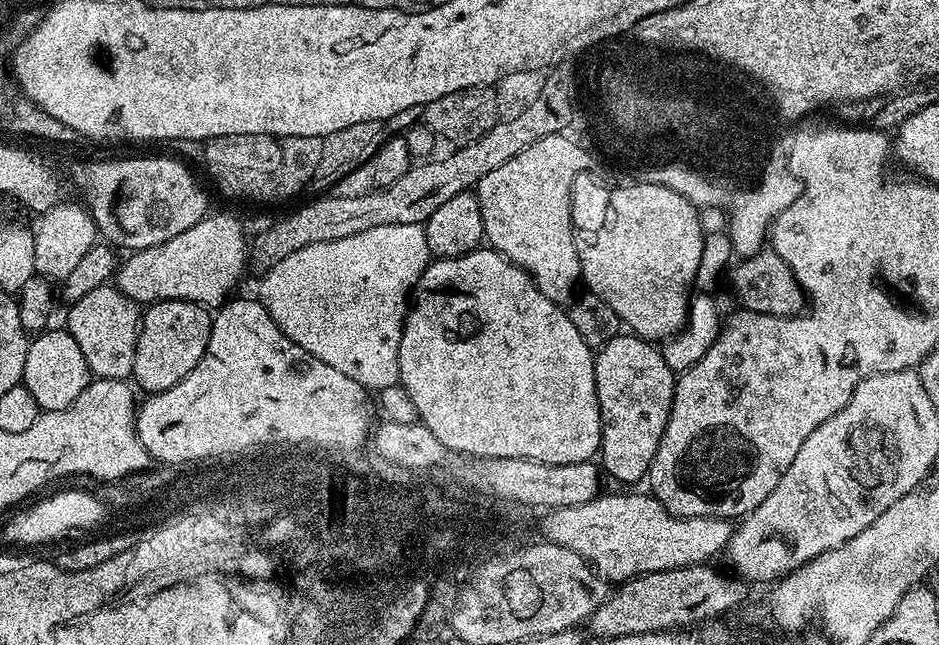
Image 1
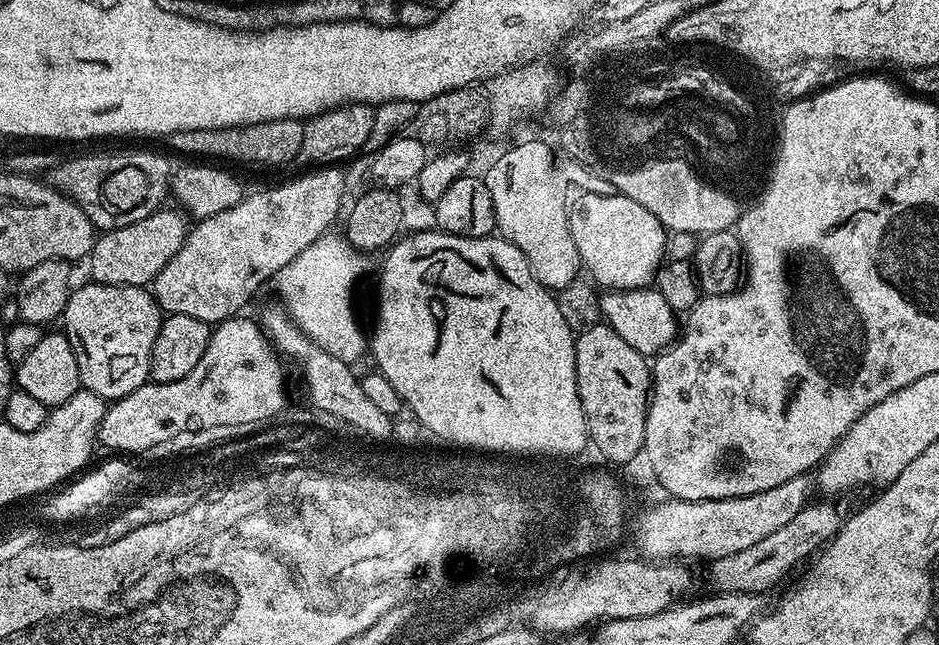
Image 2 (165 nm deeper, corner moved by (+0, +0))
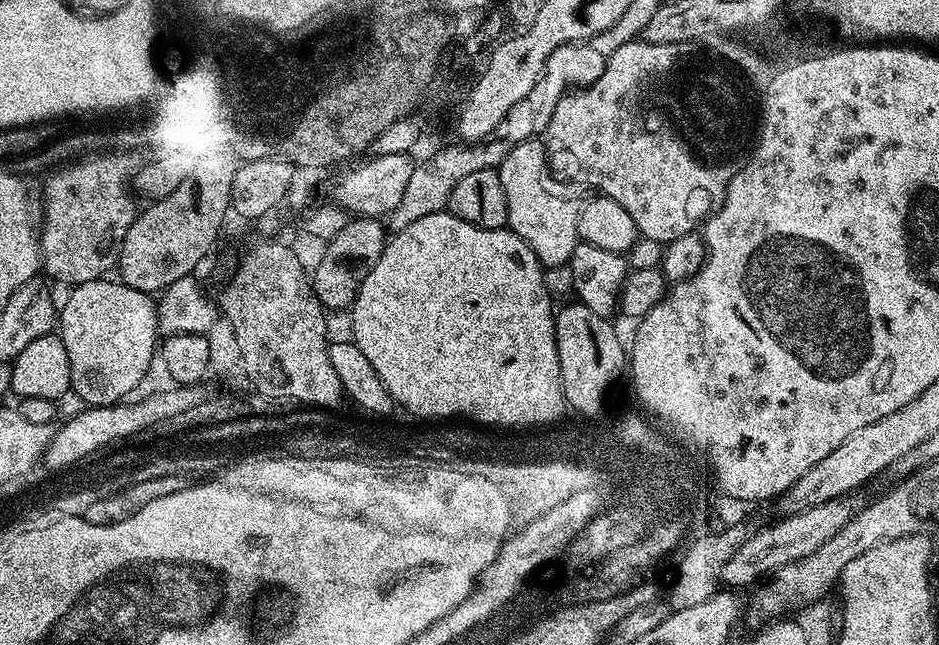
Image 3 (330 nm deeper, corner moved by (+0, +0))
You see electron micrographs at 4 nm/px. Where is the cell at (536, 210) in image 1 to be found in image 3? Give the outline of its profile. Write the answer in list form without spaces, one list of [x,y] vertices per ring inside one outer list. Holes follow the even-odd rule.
[[[533,138],[514,146],[510,154],[500,163],[498,169],[502,190],[506,190],[507,227],[515,236],[522,238],[530,250],[539,258],[541,265],[549,268],[567,265],[574,254],[574,246],[580,240],[578,234],[578,214],[580,204],[567,200],[548,189],[544,181],[546,153],[543,143]]]

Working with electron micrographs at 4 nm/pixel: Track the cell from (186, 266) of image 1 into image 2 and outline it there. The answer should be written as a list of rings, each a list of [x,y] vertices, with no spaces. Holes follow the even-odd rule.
[[[321,166],[315,170],[305,171],[305,176],[300,176],[297,180],[288,180],[285,184],[280,184],[277,188],[268,188],[265,192],[256,192],[245,195],[244,199],[238,202],[238,206],[230,206],[230,210],[222,210],[222,214],[214,214],[206,219],[191,225],[187,238],[184,240],[182,250],[178,250],[178,254],[174,254],[174,258],[170,258],[170,262],[166,262],[166,266],[162,266],[162,270],[156,275],[155,280],[150,285],[150,291],[156,297],[157,304],[168,314],[186,314],[190,318],[198,318],[202,322],[206,322],[210,326],[215,326],[228,320],[230,317],[243,313],[244,307],[252,300],[252,295],[263,286],[264,283],[271,281],[277,274],[278,270],[282,270],[282,266],[286,266],[290,262],[294,262],[294,258],[298,258],[298,254],[302,254],[302,250],[306,250],[306,246],[310,246],[319,236],[325,235],[329,231],[328,228],[336,220],[336,215],[340,212],[340,199],[344,196],[344,176],[340,173],[341,169],[336,166]]]

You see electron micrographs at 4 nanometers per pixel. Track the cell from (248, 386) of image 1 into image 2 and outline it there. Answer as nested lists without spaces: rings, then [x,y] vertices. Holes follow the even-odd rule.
[[[237,314],[230,317],[228,320],[223,320],[218,325],[212,328],[212,337],[210,342],[206,346],[206,354],[202,354],[201,360],[198,361],[198,366],[194,366],[194,370],[190,370],[190,374],[186,374],[186,378],[178,378],[178,382],[170,382],[169,384],[157,384],[155,382],[149,382],[144,384],[138,390],[134,390],[130,394],[126,394],[121,400],[115,401],[105,411],[102,422],[100,423],[100,430],[98,433],[98,440],[101,445],[105,444],[108,448],[113,448],[116,454],[124,454],[120,452],[140,452],[140,454],[146,454],[149,451],[149,444],[156,444],[156,441],[164,440],[165,437],[171,432],[176,432],[176,429],[185,428],[185,426],[194,426],[198,430],[204,430],[204,428],[236,428],[239,424],[256,424],[259,420],[266,420],[262,422],[268,422],[272,419],[271,416],[279,417],[280,411],[285,411],[284,406],[284,365],[285,361],[282,359],[280,353],[278,353],[273,344],[265,336],[261,325],[254,319],[243,320],[243,315]]]

